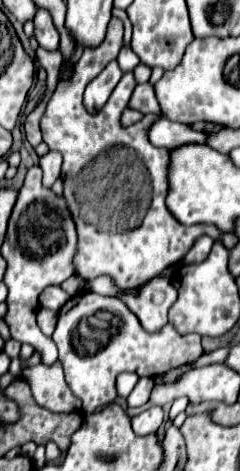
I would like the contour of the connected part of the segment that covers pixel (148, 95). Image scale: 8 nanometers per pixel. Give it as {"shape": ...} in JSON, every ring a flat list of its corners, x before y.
{"shape":[[149,82,135,86,135,92,133,92,131,100,129,100,129,106,139,110,141,114,161,114,159,102,155,98,155,90,153,90,153,86]]}

